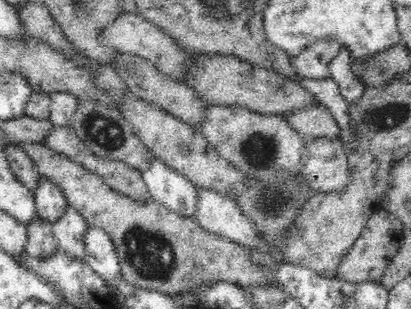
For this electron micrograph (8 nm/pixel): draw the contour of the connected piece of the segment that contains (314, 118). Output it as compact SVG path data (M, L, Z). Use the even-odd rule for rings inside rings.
M310 105L285 115L290 126L307 140L337 139L341 129L334 119L332 112L322 105Z

